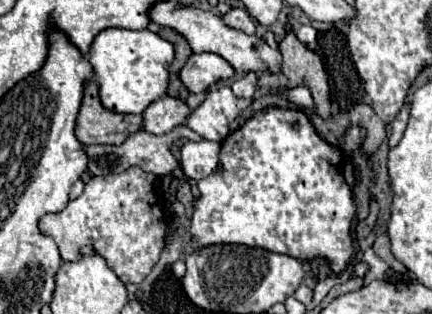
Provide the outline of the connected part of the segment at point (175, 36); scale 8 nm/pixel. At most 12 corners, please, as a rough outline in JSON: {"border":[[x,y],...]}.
{"border":[[149,23],[149,29],[175,45],[169,71],[179,73],[193,53],[187,39],[169,27]]}

